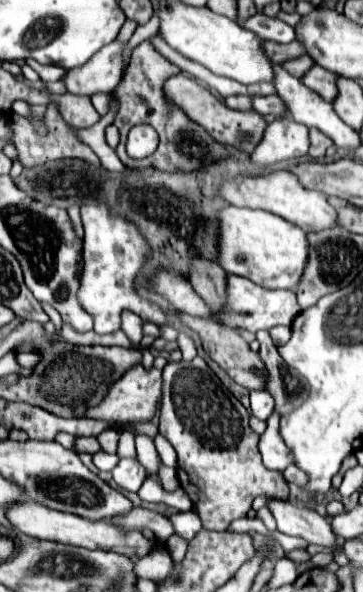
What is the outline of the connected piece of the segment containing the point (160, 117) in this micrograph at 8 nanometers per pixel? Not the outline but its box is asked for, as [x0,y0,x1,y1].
[113,40,229,174]

